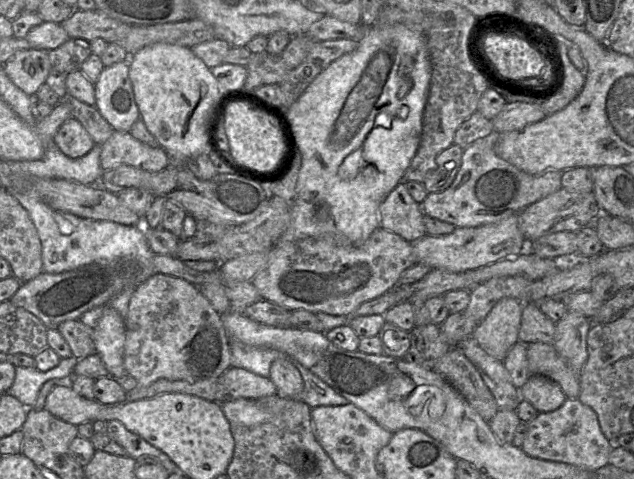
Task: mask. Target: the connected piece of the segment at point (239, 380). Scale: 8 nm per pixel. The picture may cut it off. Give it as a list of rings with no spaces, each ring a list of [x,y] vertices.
[[[229,368],[222,375],[226,399],[258,399],[277,395],[277,388],[266,377],[243,368]]]

